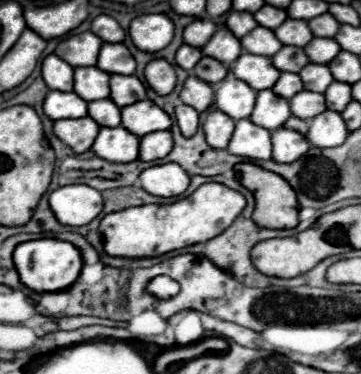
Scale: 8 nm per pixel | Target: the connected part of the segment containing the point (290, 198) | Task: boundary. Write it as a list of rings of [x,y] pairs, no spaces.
[[[240,162],[240,164],[236,164],[234,170],[236,170],[236,178],[240,180],[240,184],[254,192],[256,208],[254,208],[252,218],[258,226],[262,226],[262,228],[294,228],[294,226],[298,226],[296,192],[284,178],[280,178],[280,174],[264,170],[252,162]]]

